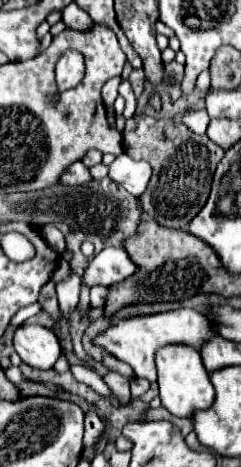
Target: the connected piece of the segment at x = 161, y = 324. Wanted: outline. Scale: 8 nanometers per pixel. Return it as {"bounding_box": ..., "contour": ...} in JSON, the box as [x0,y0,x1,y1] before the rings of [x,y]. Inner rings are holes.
{"bounding_box":[91,309,215,383],"contour":[[[175,309],[175,311],[163,311],[163,313],[151,313],[151,315],[135,315],[129,319],[123,319],[115,325],[109,325],[103,333],[99,333],[91,343],[107,351],[109,355],[117,357],[119,361],[131,365],[135,371],[135,377],[147,379],[151,383],[157,381],[155,371],[155,351],[169,343],[185,343],[191,347],[201,347],[203,341],[215,337],[215,329],[211,327],[211,321],[195,311],[195,309]]]}

